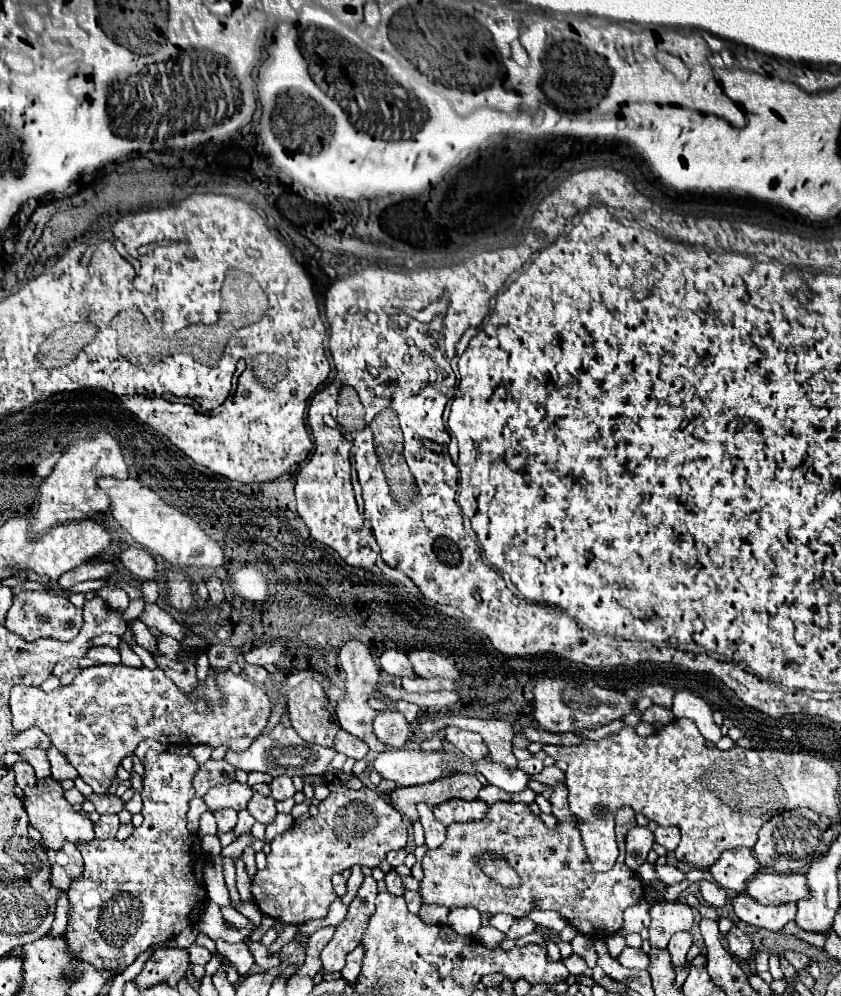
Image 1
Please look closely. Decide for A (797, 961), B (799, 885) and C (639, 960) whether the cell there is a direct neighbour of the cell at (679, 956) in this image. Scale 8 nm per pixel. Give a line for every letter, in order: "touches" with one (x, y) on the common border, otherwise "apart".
A: apart
B: apart
C: apart

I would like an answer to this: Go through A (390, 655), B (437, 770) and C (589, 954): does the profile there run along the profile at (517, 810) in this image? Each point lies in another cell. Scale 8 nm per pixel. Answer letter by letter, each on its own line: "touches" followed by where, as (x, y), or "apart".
A: apart
B: apart
C: touches (586, 934)

